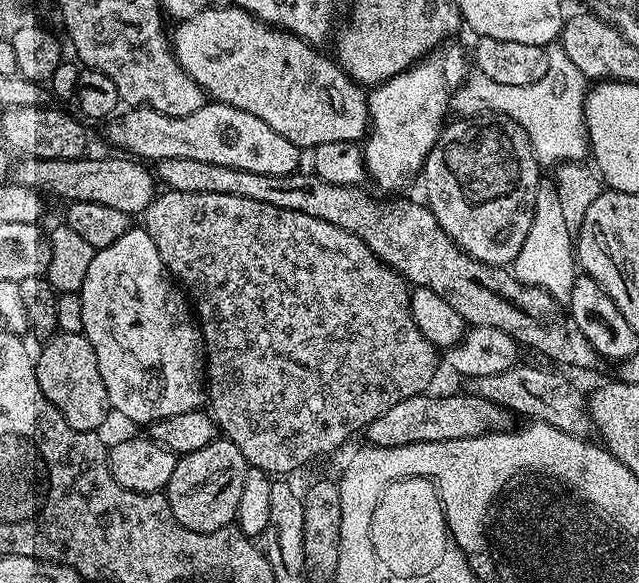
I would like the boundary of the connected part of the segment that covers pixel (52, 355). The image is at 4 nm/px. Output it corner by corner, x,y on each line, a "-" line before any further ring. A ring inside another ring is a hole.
82,332
63,333
52,336
40,353
37,353
35,374
41,391
61,411
63,418
78,433
98,430
99,424
109,414
105,383
97,367
97,355
-
60,336
60,337
59,337

